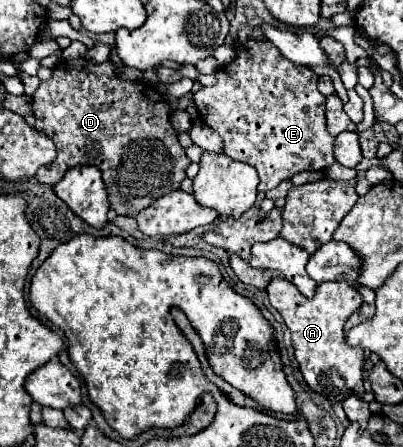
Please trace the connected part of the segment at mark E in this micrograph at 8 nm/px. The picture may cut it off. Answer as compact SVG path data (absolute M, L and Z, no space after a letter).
M240 27L236 49L236 59L230 65L218 69L218 83L212 87L202 87L194 93L194 103L198 105L200 119L208 127L212 127L224 141L222 153L256 167L260 177L258 191L262 193L274 189L284 179L292 179L300 171L322 171L330 167L334 163L334 137L326 129L326 97L318 91L318 75L308 67L296 67L292 61L282 57L282 53L272 43L254 41L250 27Z

